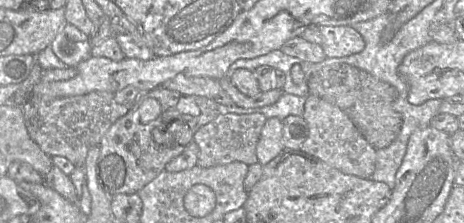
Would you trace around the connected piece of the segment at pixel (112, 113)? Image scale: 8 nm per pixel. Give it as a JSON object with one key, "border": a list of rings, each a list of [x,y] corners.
{"border":[[[93,91],[79,96],[54,98],[30,96],[21,105],[31,139],[49,156],[60,155],[83,167],[88,151],[98,145],[111,125],[130,109],[119,104],[114,93]]]}

